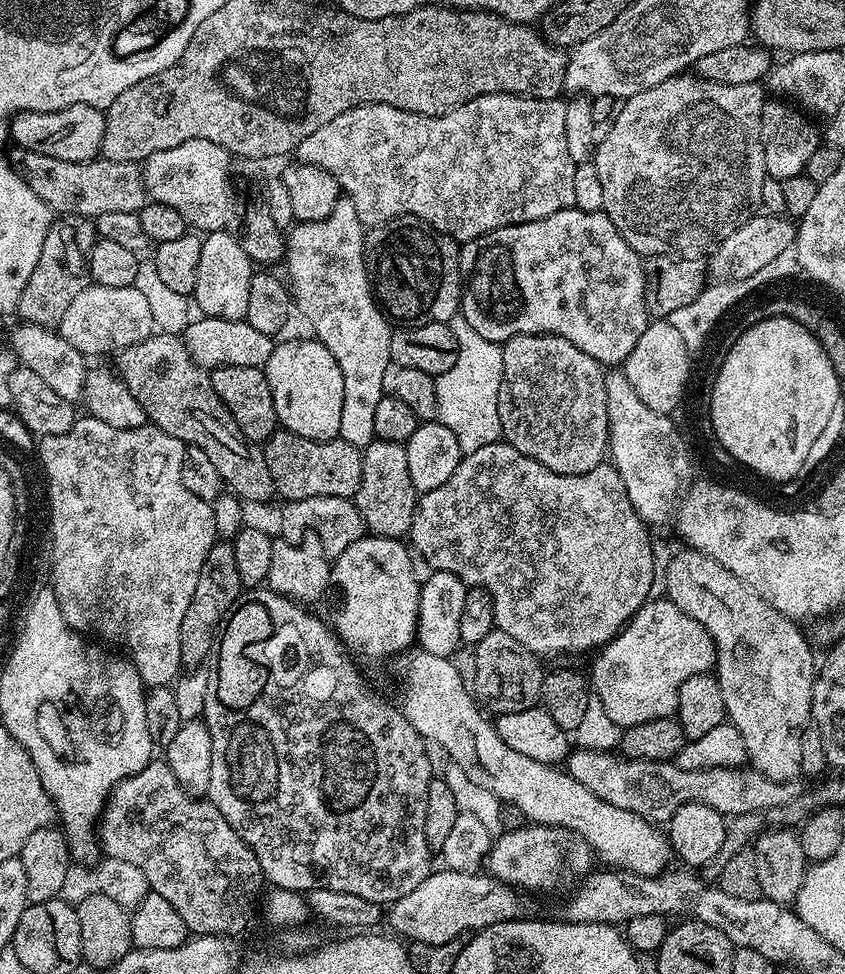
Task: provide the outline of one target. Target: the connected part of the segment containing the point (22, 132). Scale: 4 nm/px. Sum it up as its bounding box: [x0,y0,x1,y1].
[10,104,106,162]

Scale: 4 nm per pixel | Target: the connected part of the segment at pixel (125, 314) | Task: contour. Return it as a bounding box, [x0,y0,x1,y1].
[58,283,154,358]

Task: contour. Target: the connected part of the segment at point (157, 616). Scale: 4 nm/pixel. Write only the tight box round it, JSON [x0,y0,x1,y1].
[38,414,218,688]

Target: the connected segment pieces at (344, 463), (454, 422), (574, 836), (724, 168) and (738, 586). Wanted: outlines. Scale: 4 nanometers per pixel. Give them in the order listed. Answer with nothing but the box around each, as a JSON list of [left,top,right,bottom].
[[262,430,362,502],[435,314,504,454],[486,822,594,893],[594,74,768,258],[665,550,818,780]]

